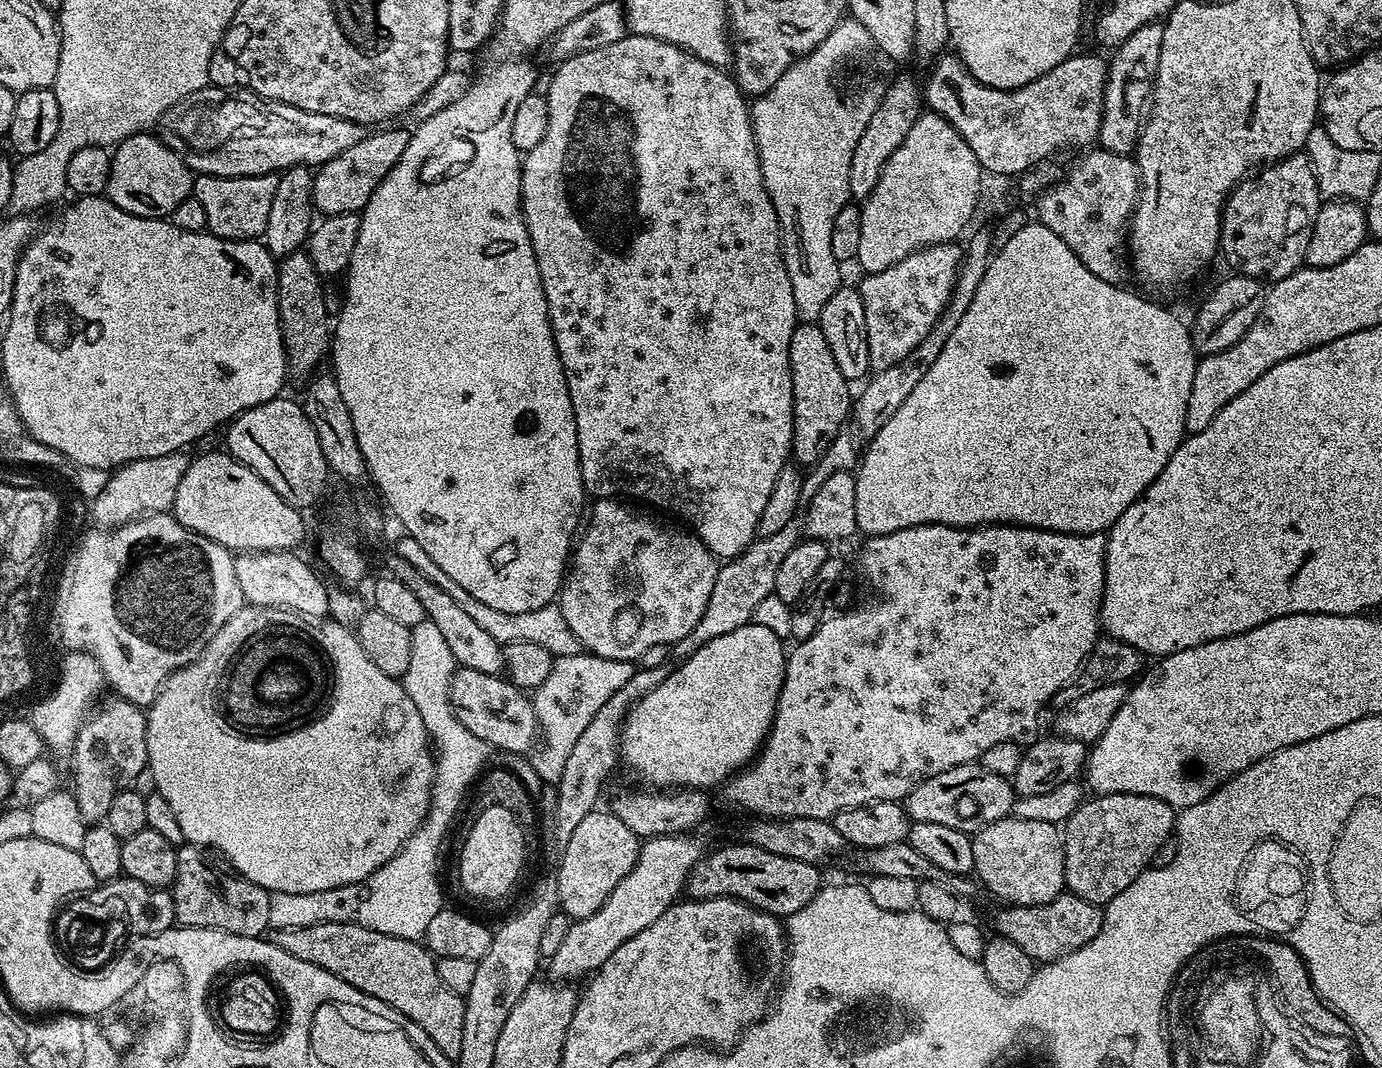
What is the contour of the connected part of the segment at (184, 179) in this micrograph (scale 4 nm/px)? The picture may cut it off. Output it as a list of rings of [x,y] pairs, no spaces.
[[[147,131],[128,136],[115,145],[108,179],[107,199],[135,216],[162,220],[171,217],[174,206],[192,195],[194,173],[173,148],[167,148],[159,135]]]

